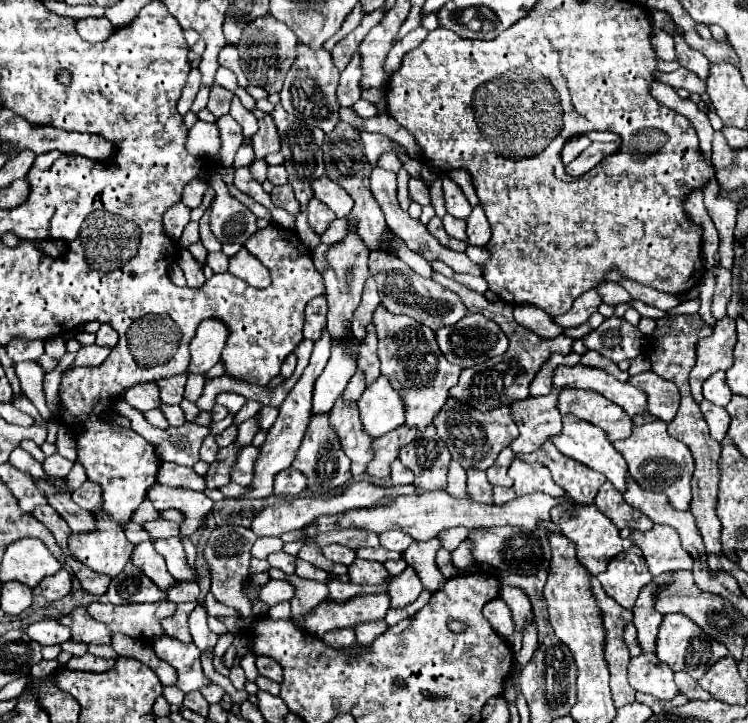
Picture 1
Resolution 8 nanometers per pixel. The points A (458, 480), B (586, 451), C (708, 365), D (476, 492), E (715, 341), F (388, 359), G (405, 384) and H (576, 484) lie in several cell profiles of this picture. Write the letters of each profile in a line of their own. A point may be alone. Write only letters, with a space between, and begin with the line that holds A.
A
B
C E
D
F G
H

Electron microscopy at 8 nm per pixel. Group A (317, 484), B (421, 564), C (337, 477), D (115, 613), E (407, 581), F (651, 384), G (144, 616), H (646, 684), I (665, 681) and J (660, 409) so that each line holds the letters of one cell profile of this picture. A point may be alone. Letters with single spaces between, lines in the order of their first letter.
A C
B
D G
E
F J
H I

